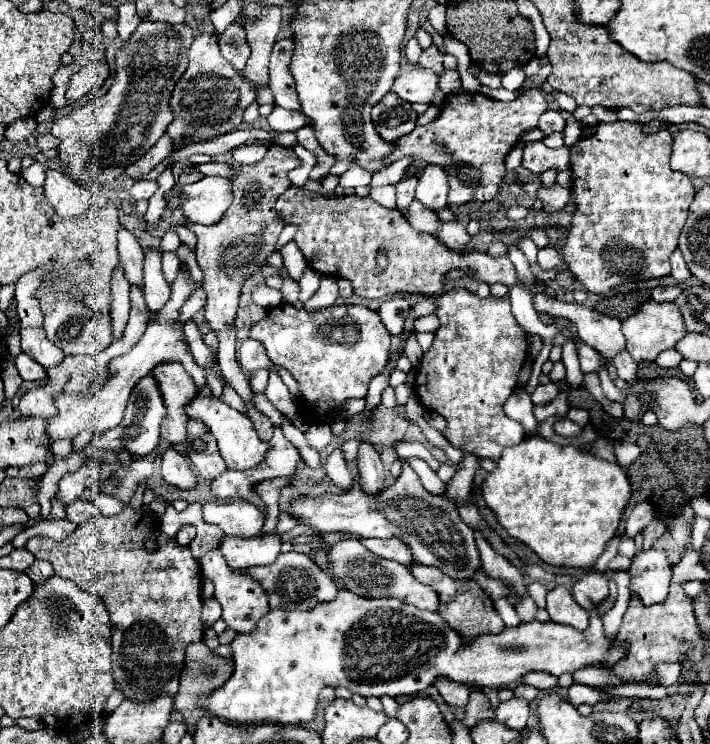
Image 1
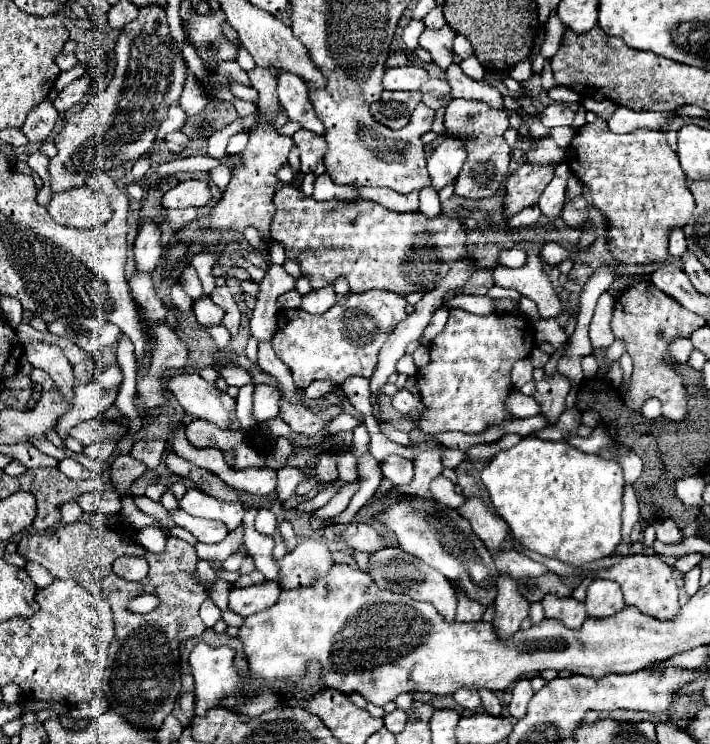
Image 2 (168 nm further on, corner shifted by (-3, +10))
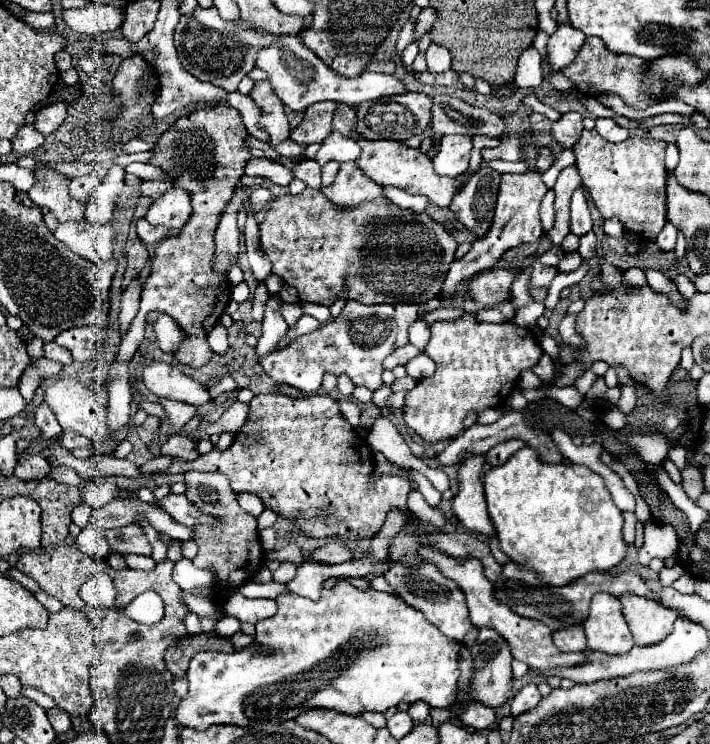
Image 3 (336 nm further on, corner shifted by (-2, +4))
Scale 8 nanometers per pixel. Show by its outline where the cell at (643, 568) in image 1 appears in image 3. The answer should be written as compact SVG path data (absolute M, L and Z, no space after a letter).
M621 594L619 602L623 606L623 616L629 630L633 632L635 644L655 644L673 630L677 612L663 606L659 600L637 594Z

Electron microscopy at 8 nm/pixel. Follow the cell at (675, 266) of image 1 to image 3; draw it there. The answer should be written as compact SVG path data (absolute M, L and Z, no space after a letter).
M667 222L665 228L659 232L655 244L657 244L663 252L673 252L673 250L675 250L675 240L677 240L677 228L675 228L671 222Z

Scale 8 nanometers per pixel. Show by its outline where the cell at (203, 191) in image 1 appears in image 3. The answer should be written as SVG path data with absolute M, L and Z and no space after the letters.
M175 186L151 204L145 218L151 224L165 224L169 228L183 228L183 224L189 220L191 212L193 212L193 208L191 208L189 192Z

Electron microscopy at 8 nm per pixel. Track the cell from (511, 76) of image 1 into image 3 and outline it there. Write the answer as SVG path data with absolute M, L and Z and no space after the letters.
M531 46L519 56L519 66L515 74L515 84L521 88L535 88L543 82L541 74L541 54Z

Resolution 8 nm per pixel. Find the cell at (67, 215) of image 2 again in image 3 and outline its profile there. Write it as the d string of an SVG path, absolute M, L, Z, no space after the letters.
M85 218L73 222L59 222L53 234L57 236L57 240L65 242L67 248L73 248L73 252L85 256L87 260L109 260L113 254L113 222L101 226L95 226Z

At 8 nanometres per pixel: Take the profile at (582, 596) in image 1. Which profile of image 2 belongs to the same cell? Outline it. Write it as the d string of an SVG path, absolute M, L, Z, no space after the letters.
M592 580L592 584L588 586L584 604L586 604L588 616L592 618L614 616L618 610L626 606L622 598L622 590L612 580Z

